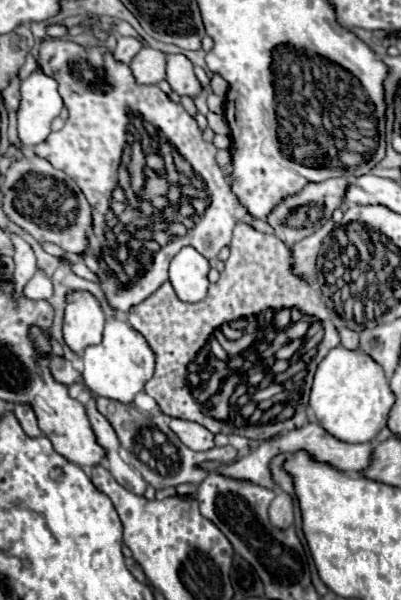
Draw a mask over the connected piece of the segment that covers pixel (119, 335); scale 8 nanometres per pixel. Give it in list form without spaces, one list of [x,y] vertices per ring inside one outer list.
[[[112,317],[106,321],[102,341],[90,345],[82,353],[82,379],[96,395],[116,399],[122,403],[134,401],[134,395],[144,389],[144,383],[154,375],[154,351],[128,321]]]

